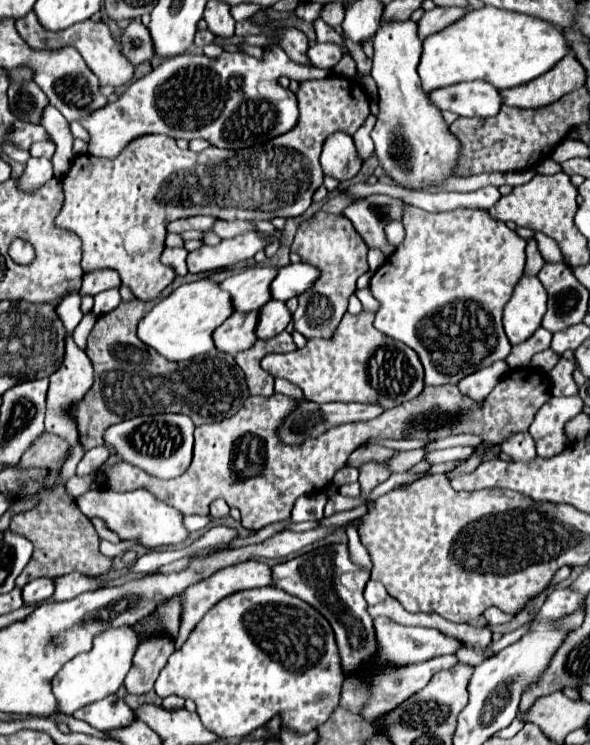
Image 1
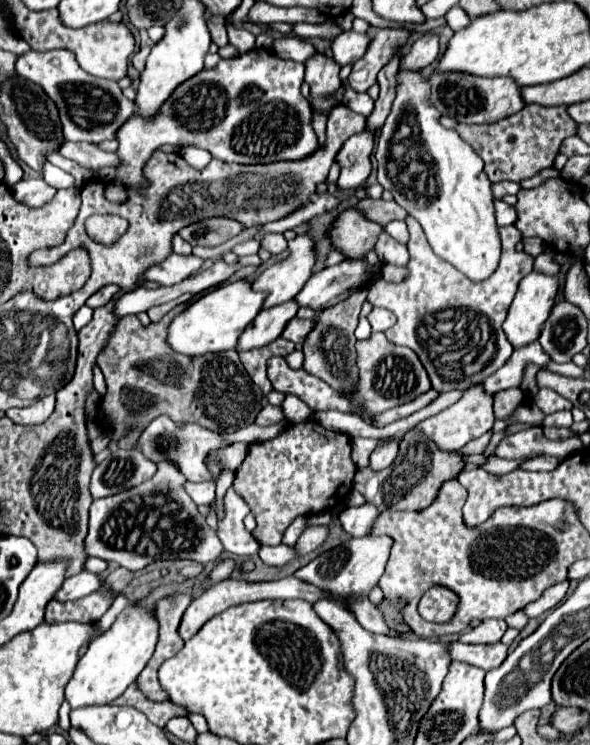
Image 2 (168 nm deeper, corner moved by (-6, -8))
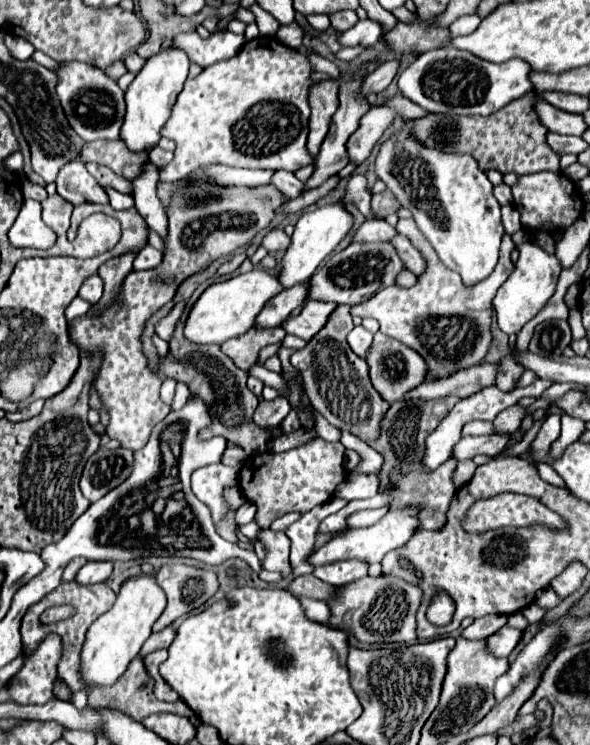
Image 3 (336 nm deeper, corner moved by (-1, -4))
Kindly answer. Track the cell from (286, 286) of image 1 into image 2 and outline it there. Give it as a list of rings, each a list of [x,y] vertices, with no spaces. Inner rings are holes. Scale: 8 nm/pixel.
[[[345,258],[335,266],[327,266],[321,272],[315,272],[303,290],[295,296],[301,306],[309,306],[315,312],[321,312],[329,306],[335,306],[355,290],[369,286],[381,276],[381,268],[369,264],[365,258],[351,260]]]

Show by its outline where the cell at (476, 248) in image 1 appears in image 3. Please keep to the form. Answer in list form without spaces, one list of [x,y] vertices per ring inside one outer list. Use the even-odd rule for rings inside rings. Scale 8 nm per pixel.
[[[412,218],[398,220],[396,230],[398,230],[398,234],[404,234],[418,248],[418,252],[422,254],[422,258],[426,262],[426,270],[418,276],[418,282],[412,288],[400,288],[394,284],[394,286],[382,288],[366,302],[352,306],[352,316],[376,318],[380,322],[380,332],[394,340],[400,340],[408,348],[416,350],[428,364],[428,372],[436,378],[452,376],[460,370],[482,364],[492,346],[492,340],[494,340],[494,336],[492,336],[492,310],[494,310],[492,300],[494,300],[498,288],[502,286],[502,282],[506,282],[506,278],[514,272],[514,262],[510,258],[514,242],[512,242],[510,234],[504,234],[504,238],[502,238],[500,260],[498,260],[494,272],[486,280],[482,280],[474,286],[466,286],[466,284],[462,284],[462,278],[454,270],[446,268],[438,260],[434,248],[422,236],[422,232],[418,230],[418,226],[414,224]]]

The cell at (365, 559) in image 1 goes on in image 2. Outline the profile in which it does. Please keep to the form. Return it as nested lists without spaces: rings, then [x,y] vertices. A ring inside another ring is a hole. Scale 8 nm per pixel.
[[[363,504],[363,506],[345,508],[339,514],[339,520],[341,520],[341,524],[349,536],[361,538],[361,536],[371,532],[371,528],[377,520],[377,514],[379,514],[379,510],[373,504]]]

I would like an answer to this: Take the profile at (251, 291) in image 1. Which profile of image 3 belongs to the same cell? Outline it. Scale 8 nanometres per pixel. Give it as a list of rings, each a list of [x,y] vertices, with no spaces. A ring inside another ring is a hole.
[[[334,202],[334,204],[322,206],[314,212],[302,214],[296,224],[296,230],[292,234],[290,248],[286,250],[286,254],[282,258],[282,268],[278,274],[278,282],[282,284],[282,288],[292,288],[296,284],[304,284],[306,280],[310,280],[310,276],[316,272],[318,264],[338,246],[338,242],[346,236],[350,226],[352,226],[352,216],[344,210],[344,204],[340,204],[340,202]]]

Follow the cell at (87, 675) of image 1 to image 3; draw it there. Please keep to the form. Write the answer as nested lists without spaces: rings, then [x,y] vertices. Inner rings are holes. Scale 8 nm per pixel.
[[[132,578],[122,584],[114,606],[102,614],[90,628],[80,654],[80,678],[84,688],[72,692],[72,704],[84,708],[88,704],[88,692],[96,686],[112,686],[128,668],[128,664],[140,656],[142,644],[152,634],[152,624],[166,608],[166,596],[154,578]]]

